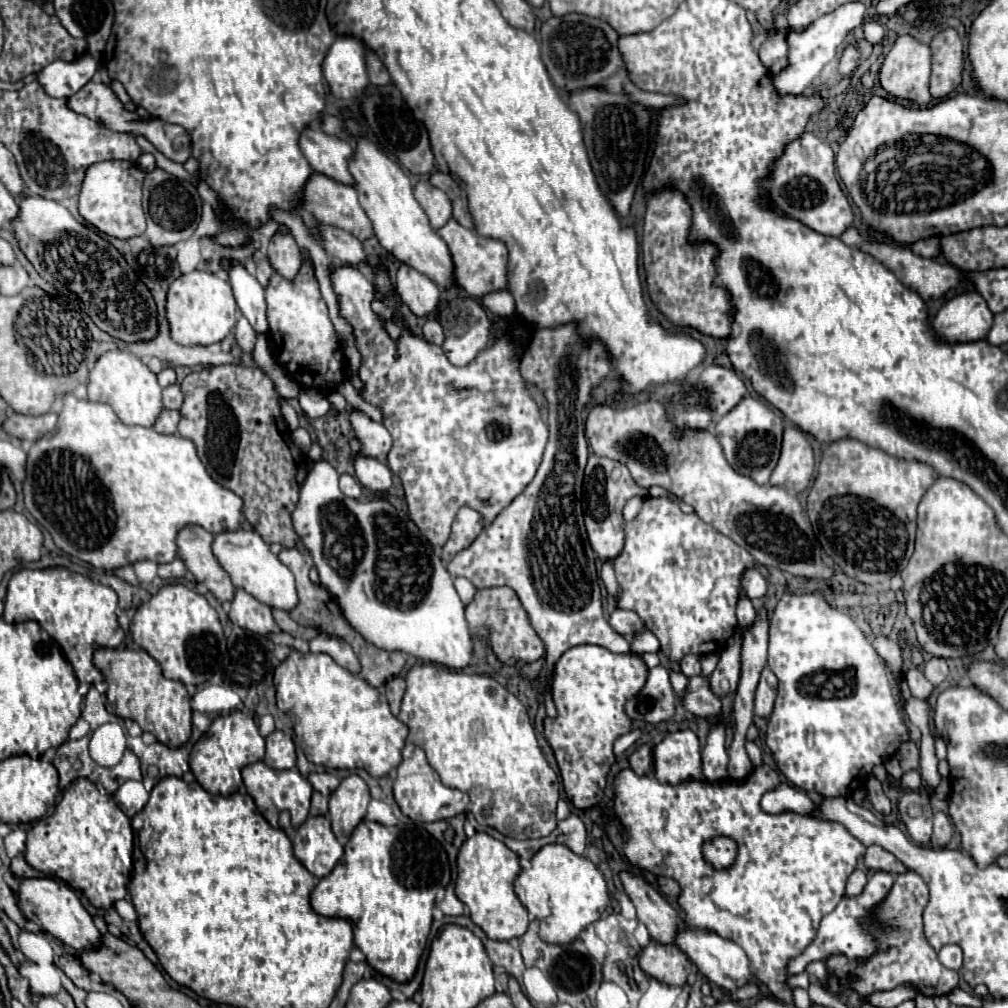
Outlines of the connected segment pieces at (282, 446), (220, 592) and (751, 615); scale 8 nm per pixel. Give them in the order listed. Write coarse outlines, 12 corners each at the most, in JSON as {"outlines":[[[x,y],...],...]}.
{"outlines":[[[186,375],[178,433],[268,545],[298,541],[312,461],[270,377]],[[186,525],[176,537],[186,569],[220,603],[234,597],[230,575],[212,555],[210,531]],[[740,593],[736,617],[741,629],[751,627],[756,621],[756,609]]]}

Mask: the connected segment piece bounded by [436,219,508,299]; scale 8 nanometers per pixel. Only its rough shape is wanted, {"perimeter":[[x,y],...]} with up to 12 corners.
{"perimeter":[[450,219],[454,279],[480,299],[506,287],[508,249]]}

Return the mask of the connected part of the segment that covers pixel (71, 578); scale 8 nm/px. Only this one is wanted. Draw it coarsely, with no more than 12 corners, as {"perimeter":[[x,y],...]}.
{"perimeter":[[66,567],[20,569],[2,617],[38,621],[78,681],[124,639],[114,589]]}

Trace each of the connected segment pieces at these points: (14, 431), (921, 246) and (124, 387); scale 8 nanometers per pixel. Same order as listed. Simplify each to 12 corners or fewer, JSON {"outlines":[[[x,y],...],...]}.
{"outlines":[[[14,413],[2,429],[20,441],[50,433],[56,413],[38,417]],[[938,237],[912,243],[914,255],[934,257],[942,255]],[[102,353],[88,399],[124,425],[152,427],[162,387],[138,357]]]}

